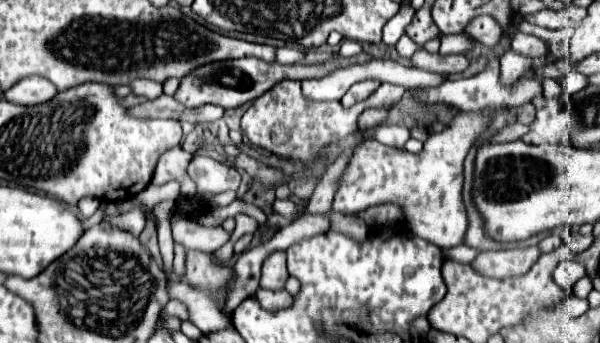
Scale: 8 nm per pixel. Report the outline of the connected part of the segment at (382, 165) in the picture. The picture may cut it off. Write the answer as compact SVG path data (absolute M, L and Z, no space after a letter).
M492 109L486 111L460 111L440 133L432 133L420 153L408 153L382 145L374 139L358 145L338 179L334 195L334 211L358 213L372 205L394 203L402 209L404 227L416 237L426 239L438 247L456 247L464 243L468 227L466 211L462 205L462 163L468 149L474 145L494 117Z

